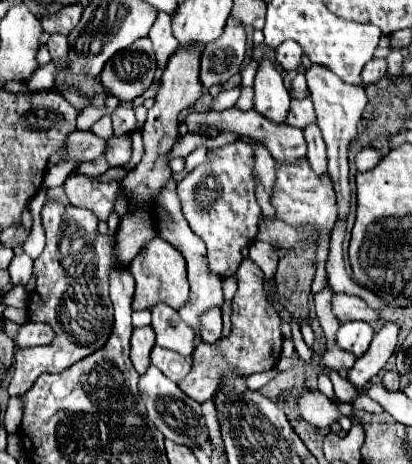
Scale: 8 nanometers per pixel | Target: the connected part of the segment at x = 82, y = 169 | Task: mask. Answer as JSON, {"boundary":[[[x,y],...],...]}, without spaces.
{"boundary":[[[99,156],[96,160],[81,163],[73,172],[75,174],[85,174],[92,177],[103,174],[108,169],[107,161],[104,157]]]}

